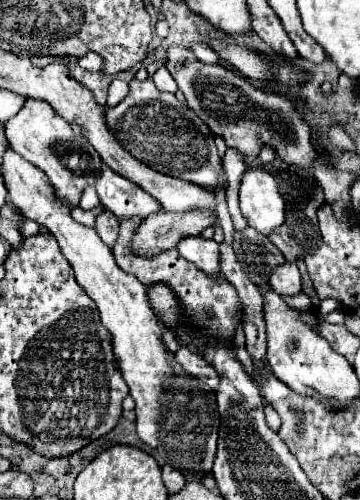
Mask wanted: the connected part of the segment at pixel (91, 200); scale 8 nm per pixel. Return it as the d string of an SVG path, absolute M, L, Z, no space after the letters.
M90 186L90 188L86 188L84 192L82 192L82 200L80 200L80 206L84 206L84 208L96 208L96 206L100 206L100 200L98 200L98 196L96 196L96 190L94 190L94 186Z

